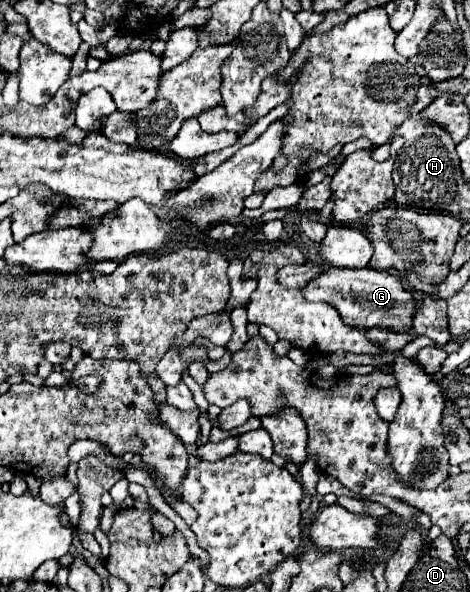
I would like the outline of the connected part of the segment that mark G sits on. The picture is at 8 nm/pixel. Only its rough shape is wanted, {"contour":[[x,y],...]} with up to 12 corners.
{"contour":[[328,267],[302,291],[360,329],[412,329],[416,301],[386,271]]}

